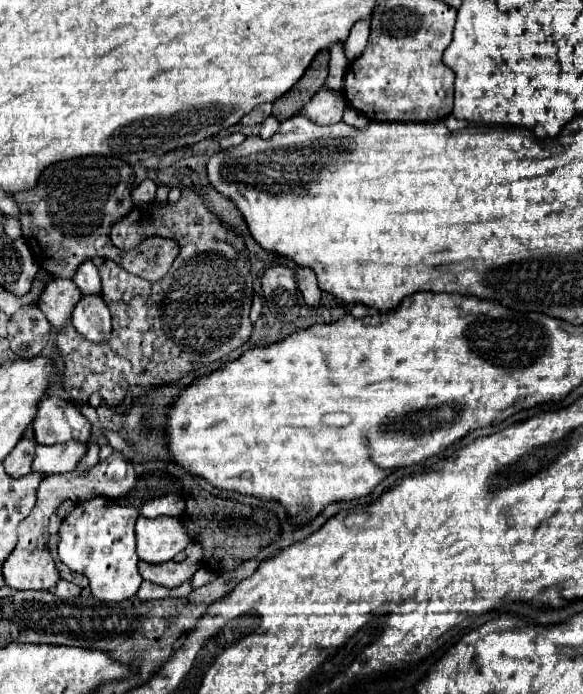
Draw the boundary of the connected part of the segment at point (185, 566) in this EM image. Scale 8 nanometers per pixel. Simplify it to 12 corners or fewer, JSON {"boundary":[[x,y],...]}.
{"boundary":[[187,547],[183,563],[149,565],[139,561],[145,581],[173,589],[199,569],[201,547]]}

